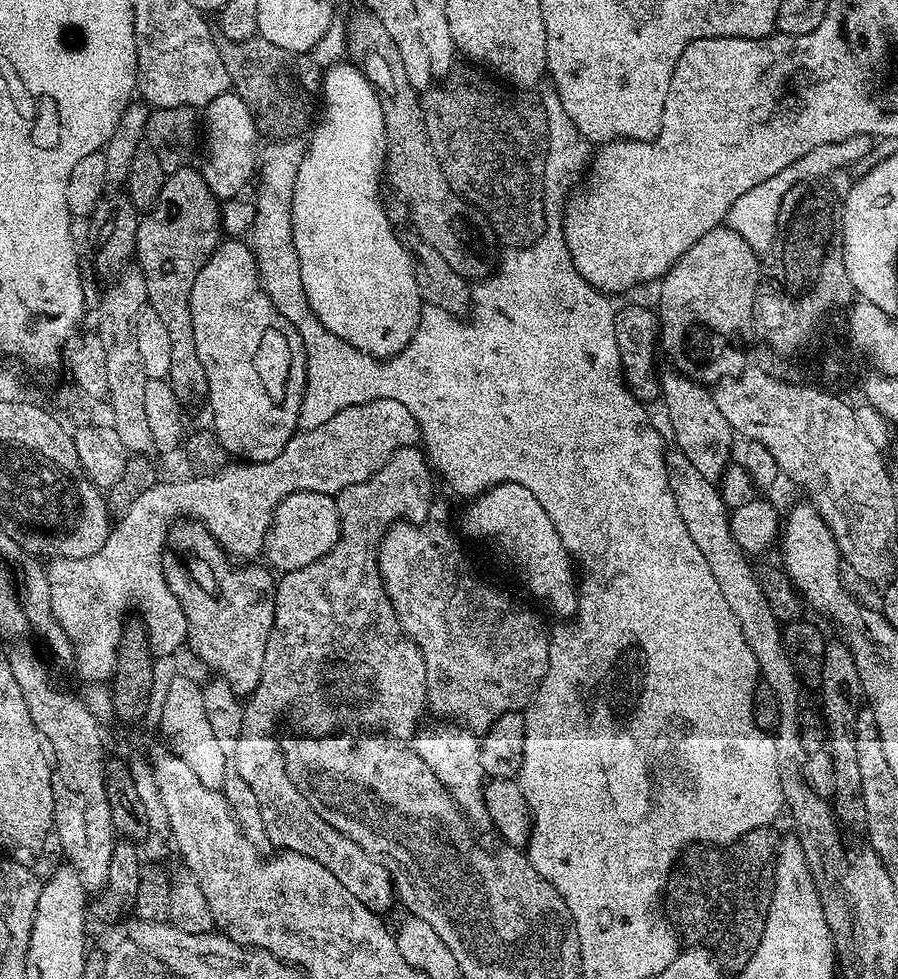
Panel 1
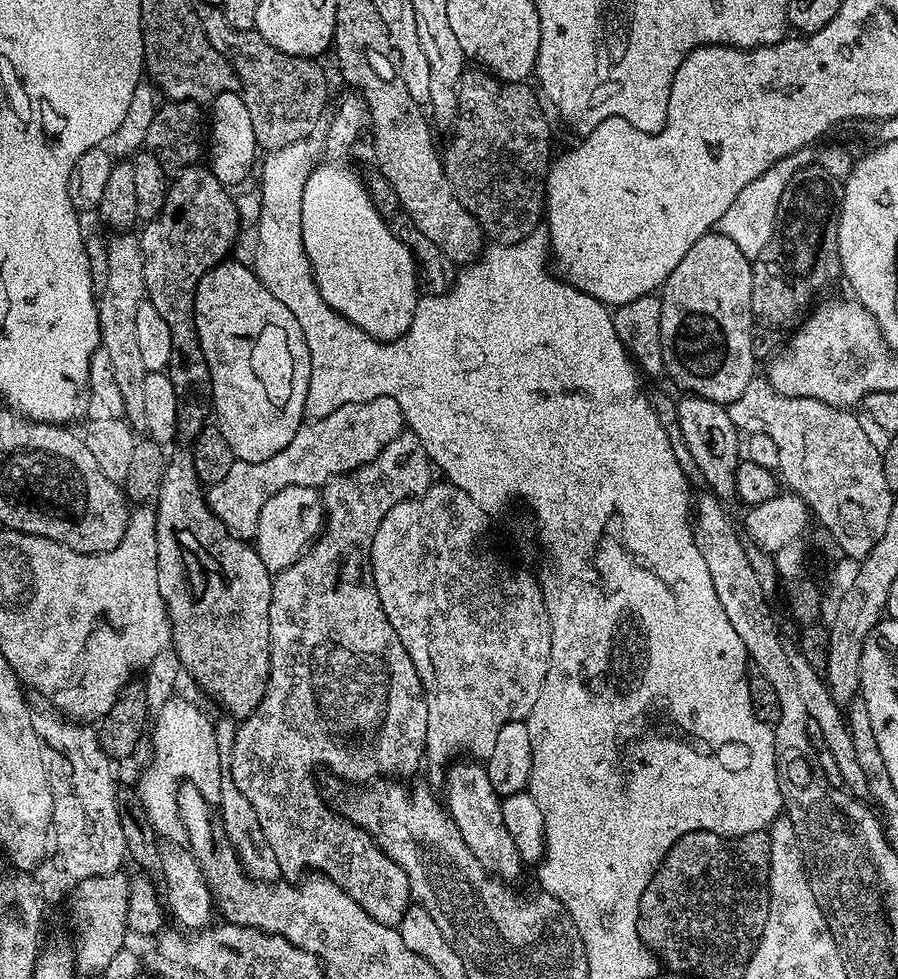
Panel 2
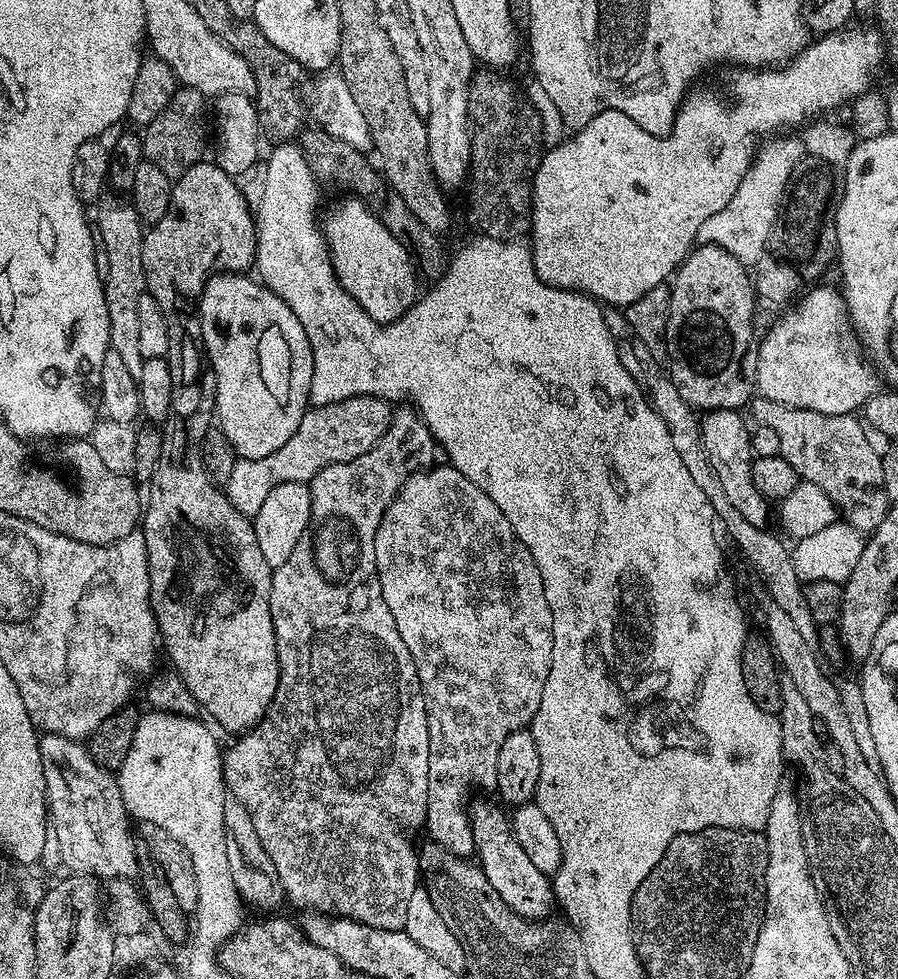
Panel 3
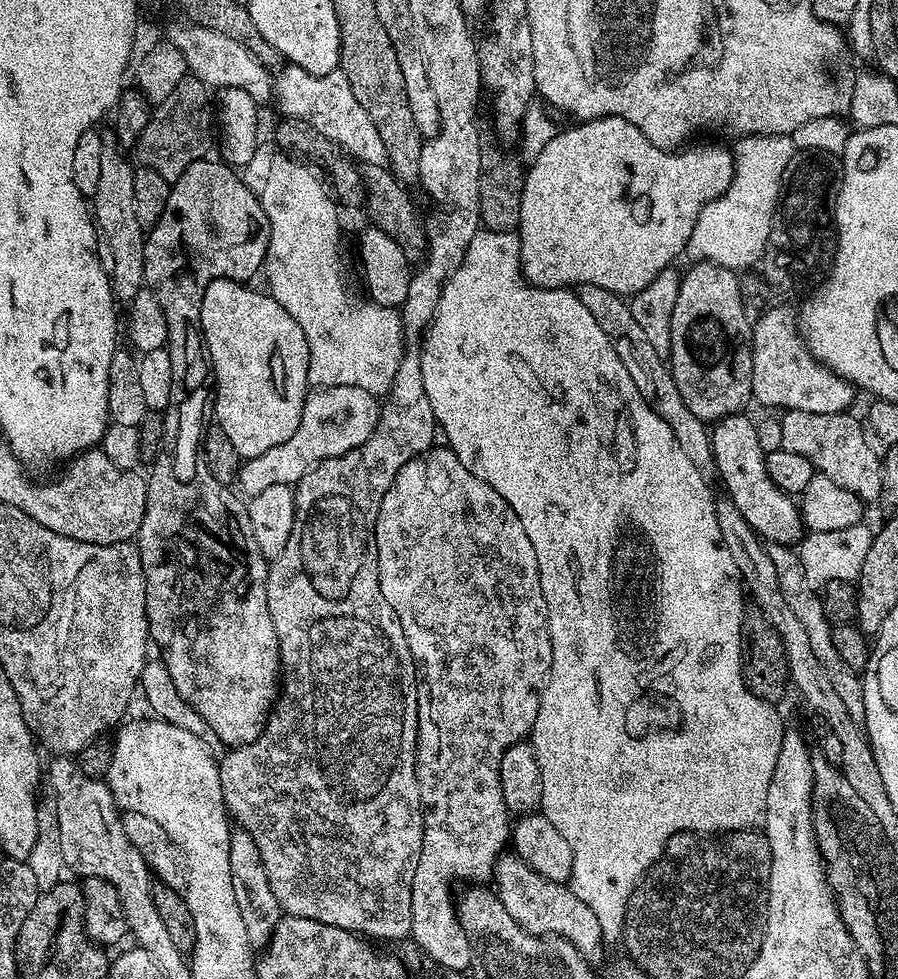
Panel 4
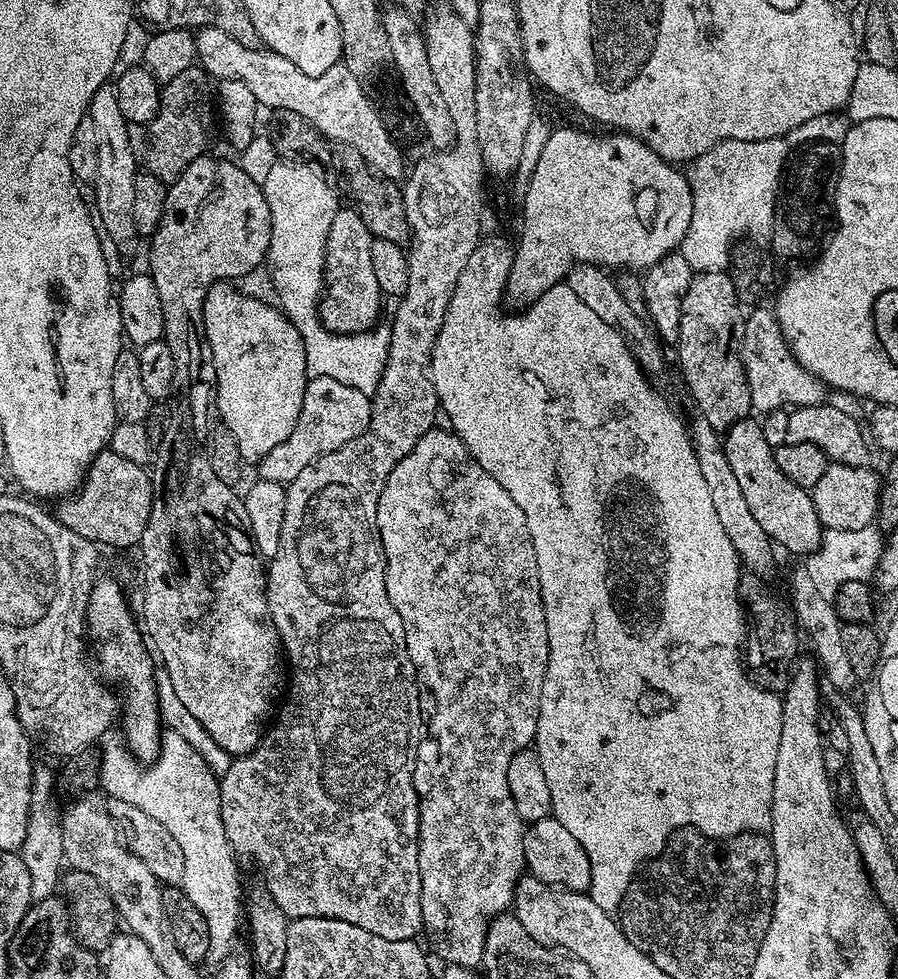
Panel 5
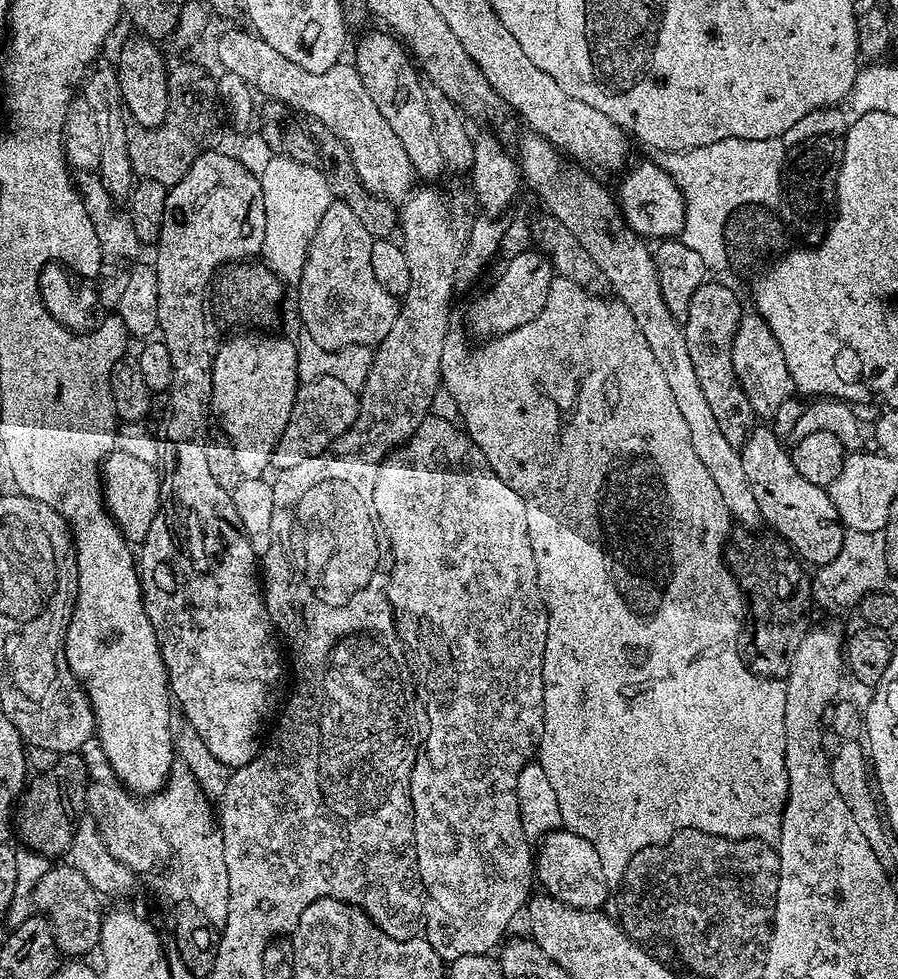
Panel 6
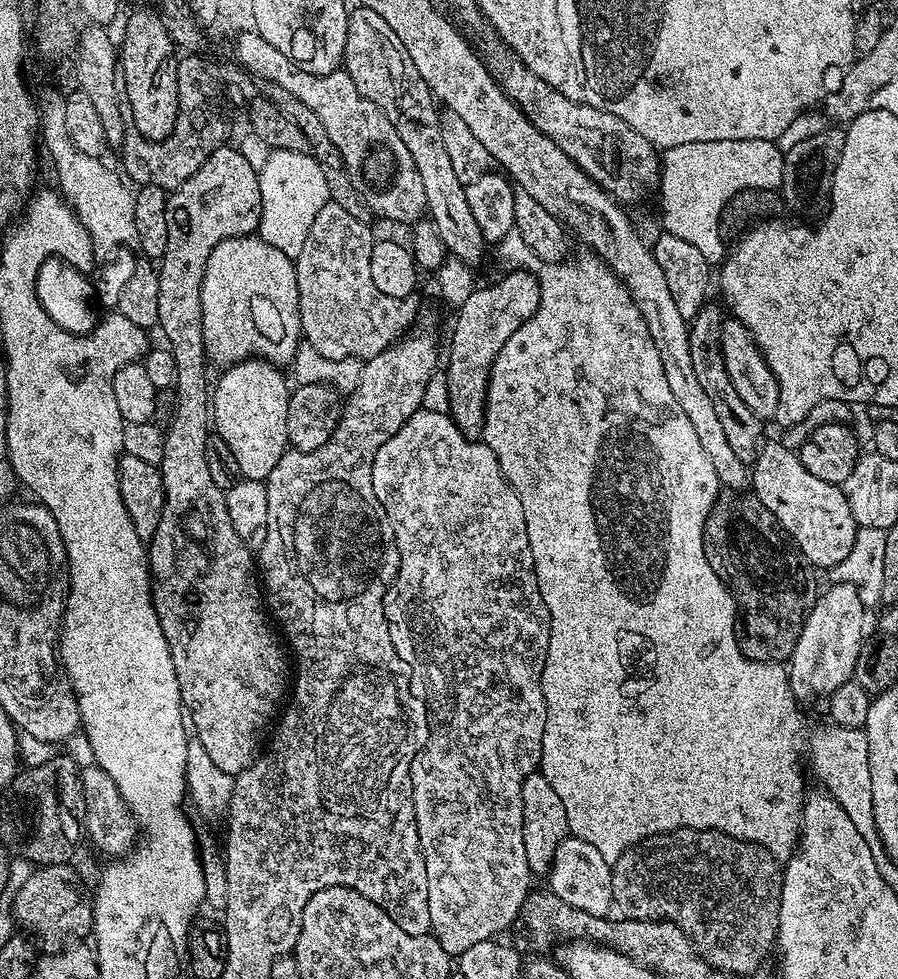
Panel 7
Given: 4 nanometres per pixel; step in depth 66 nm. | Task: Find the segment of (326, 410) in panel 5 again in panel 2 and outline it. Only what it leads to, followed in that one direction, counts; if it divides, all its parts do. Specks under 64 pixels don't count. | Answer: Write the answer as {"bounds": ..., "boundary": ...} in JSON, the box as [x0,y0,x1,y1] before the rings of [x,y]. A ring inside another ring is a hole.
{"bounds":[207,396,405,538],"boundary":[[[389,396],[343,404],[334,410],[334,414],[326,414],[326,418],[301,424],[298,434],[290,438],[290,446],[286,446],[286,450],[278,450],[274,458],[253,464],[238,459],[234,461],[226,478],[207,489],[208,505],[229,532],[240,538],[255,537],[258,514],[262,506],[278,494],[278,490],[286,490],[286,486],[319,489],[335,476],[352,472],[378,458],[380,451],[390,446],[390,442],[394,442],[394,438],[398,438],[405,428],[402,406]]]}

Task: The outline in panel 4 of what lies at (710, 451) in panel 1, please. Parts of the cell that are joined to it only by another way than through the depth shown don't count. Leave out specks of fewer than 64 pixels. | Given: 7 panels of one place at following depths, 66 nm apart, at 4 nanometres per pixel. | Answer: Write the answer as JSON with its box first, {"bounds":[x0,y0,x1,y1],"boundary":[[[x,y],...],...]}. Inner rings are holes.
{"bounds":[710,414,806,545],"boundary":[[[748,414],[727,416],[711,425],[710,435],[712,437],[712,453],[716,459],[716,471],[719,479],[721,481],[724,479],[728,486],[729,499],[735,502],[742,516],[746,518],[746,522],[750,522],[750,526],[755,530],[756,535],[768,544],[799,545],[806,532],[800,509],[797,501],[788,493],[783,492],[772,480],[772,475],[768,473],[768,467],[764,461],[766,454],[762,450],[762,446],[758,444],[756,420],[753,417],[748,417]]]}

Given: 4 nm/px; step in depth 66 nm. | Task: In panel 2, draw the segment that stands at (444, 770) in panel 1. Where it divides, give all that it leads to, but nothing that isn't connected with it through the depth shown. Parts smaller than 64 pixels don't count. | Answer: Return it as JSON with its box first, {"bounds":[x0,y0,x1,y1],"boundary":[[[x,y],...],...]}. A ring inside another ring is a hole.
{"bounds":[446,762,522,882],"boundary":[[[464,762],[468,764],[453,763],[447,769],[448,775],[448,800],[446,807],[448,815],[458,826],[462,834],[462,842],[470,846],[470,854],[482,862],[487,872],[500,877],[505,882],[512,882],[512,879],[522,869],[522,861],[518,850],[514,846],[514,838],[510,838],[509,831],[502,822],[501,797],[490,786],[487,767],[480,762]]]}

